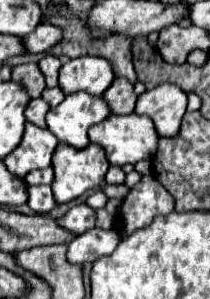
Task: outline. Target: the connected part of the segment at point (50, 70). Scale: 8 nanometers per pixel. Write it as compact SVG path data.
M48 54L48 56L44 56L38 64L40 64L40 70L42 70L44 78L46 78L46 88L54 88L54 86L58 86L58 70L60 70L60 60L58 60L56 56Z

